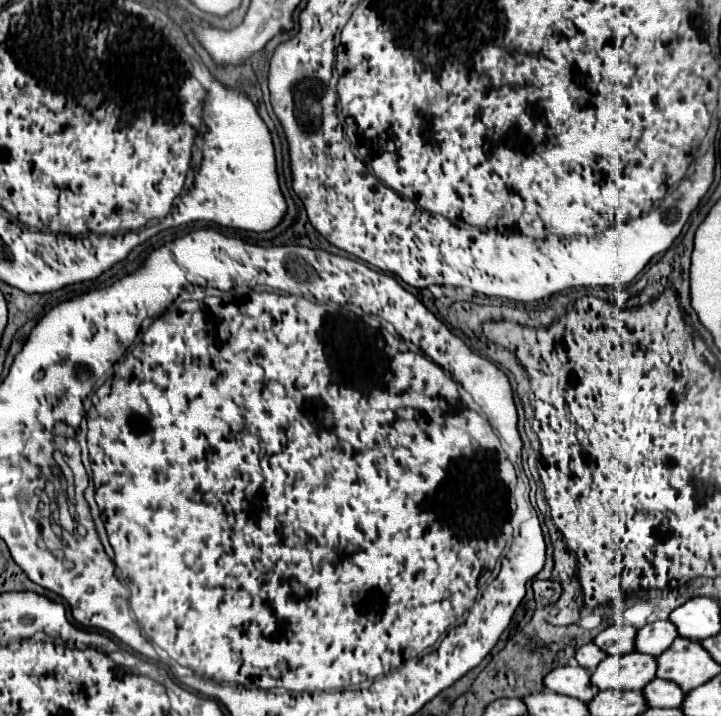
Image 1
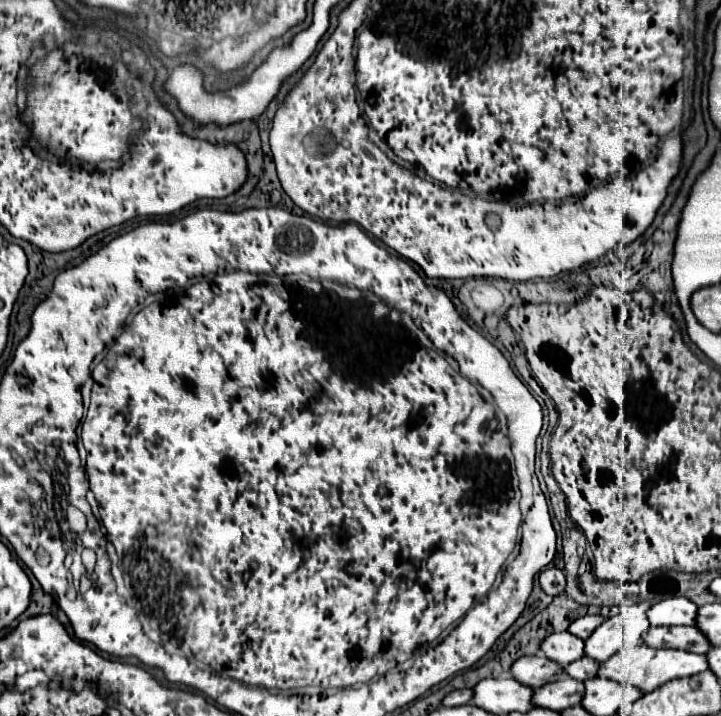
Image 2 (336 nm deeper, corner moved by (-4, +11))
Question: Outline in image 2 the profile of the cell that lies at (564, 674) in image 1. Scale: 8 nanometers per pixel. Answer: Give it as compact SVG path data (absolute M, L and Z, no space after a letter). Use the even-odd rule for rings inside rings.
M532 655L516 659L510 667L510 673L518 683L534 689L538 685L546 685L546 681L562 677L562 667L542 655Z

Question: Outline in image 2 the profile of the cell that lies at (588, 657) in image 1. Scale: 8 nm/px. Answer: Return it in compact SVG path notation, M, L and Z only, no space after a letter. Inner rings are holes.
M562 631L562 633L552 633L550 637L546 637L540 645L540 651L560 663L560 665L568 665L570 661L576 661L580 657L584 657L584 641L574 637L572 633L568 631Z

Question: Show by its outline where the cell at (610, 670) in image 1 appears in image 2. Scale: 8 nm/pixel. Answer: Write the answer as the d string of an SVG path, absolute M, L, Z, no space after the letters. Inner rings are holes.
M582 657L582 659L578 659L578 661L568 663L568 665L564 667L564 673L566 673L568 677L572 677L572 679L586 681L586 679L596 677L596 673L598 673L598 665L600 665L600 663L590 661L588 657Z

